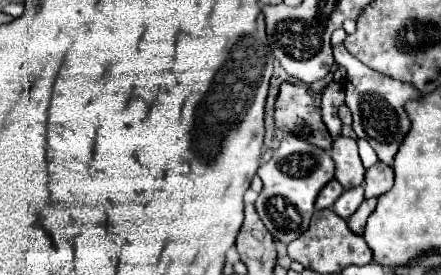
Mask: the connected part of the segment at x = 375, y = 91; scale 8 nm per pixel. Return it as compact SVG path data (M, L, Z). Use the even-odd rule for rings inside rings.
M344 44L334 46L334 60L342 68L346 68L346 78L344 78L346 104L354 118L352 128L354 128L356 136L368 140L382 162L392 164L392 160L410 128L410 120L404 112L404 104L410 98L418 98L420 96L418 90L414 90L414 86L410 86L410 84L398 82L386 74L380 74L380 72L368 68L356 56L352 56Z

